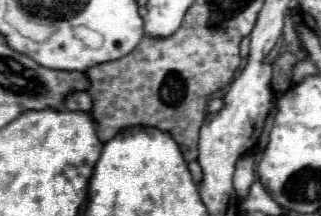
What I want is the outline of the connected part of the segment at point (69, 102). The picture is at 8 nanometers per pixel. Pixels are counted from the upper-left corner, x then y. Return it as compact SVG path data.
M70 92L66 98L64 98L64 102L62 102L62 106L66 108L66 110L84 110L84 112L90 112L90 108L92 108L92 98L88 98L88 92Z

